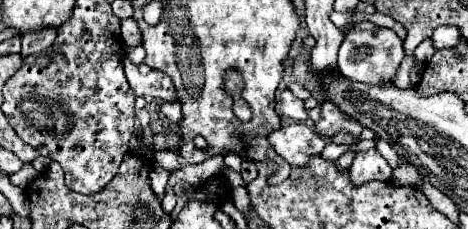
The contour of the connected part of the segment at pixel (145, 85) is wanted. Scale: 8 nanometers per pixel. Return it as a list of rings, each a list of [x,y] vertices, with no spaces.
[[[127,57],[123,59],[125,65],[125,75],[127,81],[133,89],[135,95],[143,95],[143,97],[151,97],[157,101],[175,101],[177,97],[177,89],[173,87],[173,81],[159,71],[151,71],[149,75],[141,75],[137,65],[133,65]]]

